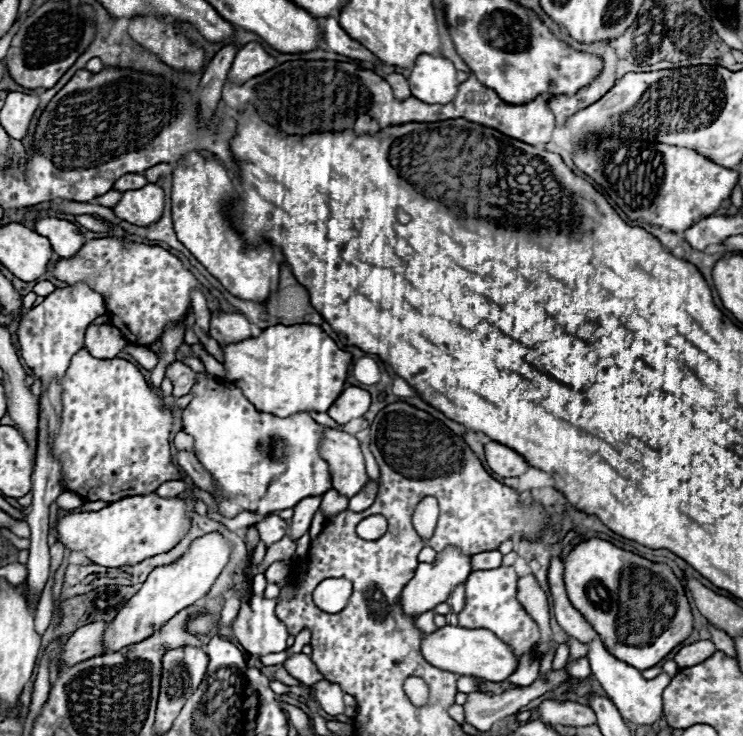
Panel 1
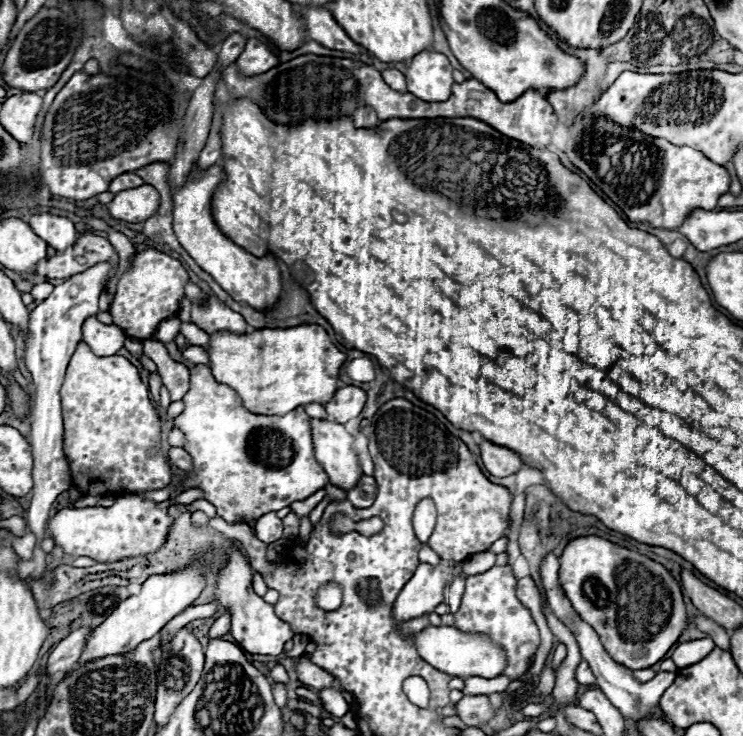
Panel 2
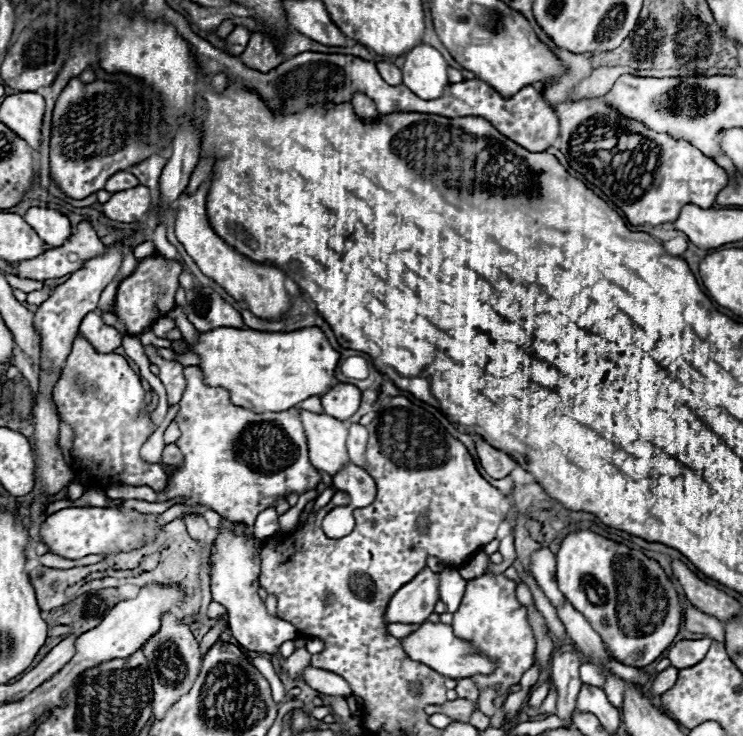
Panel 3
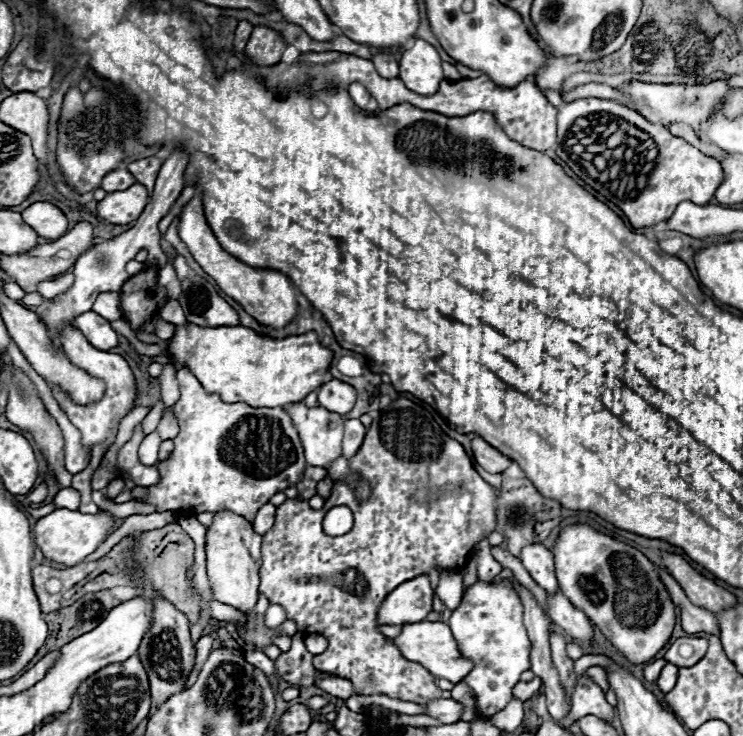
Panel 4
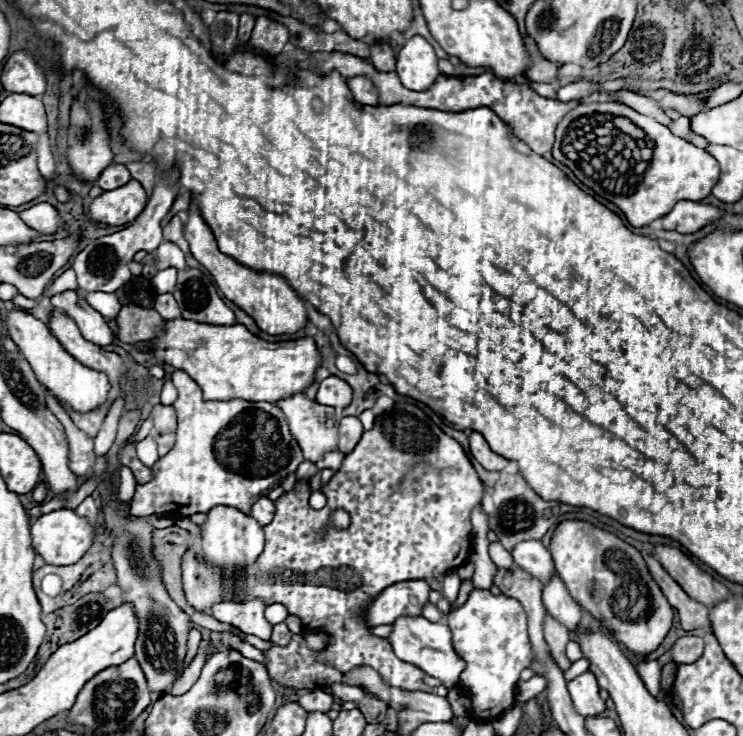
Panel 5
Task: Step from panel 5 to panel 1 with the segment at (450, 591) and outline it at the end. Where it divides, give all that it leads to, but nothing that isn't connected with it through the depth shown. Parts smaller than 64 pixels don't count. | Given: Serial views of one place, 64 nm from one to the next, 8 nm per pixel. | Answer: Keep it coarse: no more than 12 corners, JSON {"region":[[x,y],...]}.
{"region":[[464,586],[450,594],[448,602],[454,614],[462,612],[466,606]]}

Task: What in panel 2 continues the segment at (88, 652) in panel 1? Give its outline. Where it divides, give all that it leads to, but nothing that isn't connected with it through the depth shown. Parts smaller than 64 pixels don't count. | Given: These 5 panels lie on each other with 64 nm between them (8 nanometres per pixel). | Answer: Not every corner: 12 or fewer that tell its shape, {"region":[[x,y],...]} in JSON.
{"region":[[94,628],[70,632],[48,658],[46,674],[70,672]]}

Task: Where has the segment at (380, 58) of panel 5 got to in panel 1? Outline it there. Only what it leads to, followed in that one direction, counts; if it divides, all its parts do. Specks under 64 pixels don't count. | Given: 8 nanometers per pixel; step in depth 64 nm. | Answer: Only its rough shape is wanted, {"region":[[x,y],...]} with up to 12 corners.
{"region":[[390,74],[386,82],[392,86],[396,100],[410,98],[408,80],[402,74]]}

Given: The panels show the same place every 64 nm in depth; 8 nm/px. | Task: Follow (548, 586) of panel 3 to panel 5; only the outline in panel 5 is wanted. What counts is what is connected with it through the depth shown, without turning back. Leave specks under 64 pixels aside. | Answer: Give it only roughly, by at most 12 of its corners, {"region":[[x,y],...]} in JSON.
{"region":[[540,540],[512,550],[520,568],[542,584],[554,576],[552,554]]}

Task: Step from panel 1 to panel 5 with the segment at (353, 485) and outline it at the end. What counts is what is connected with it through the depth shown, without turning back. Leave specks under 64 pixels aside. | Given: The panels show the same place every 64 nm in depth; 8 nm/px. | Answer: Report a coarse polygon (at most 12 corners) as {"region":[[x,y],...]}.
{"region":[[306,394],[280,400],[308,462],[338,450],[334,408]]}

